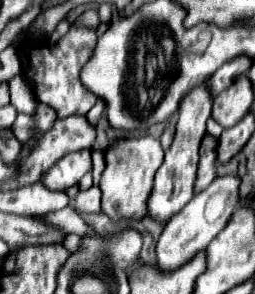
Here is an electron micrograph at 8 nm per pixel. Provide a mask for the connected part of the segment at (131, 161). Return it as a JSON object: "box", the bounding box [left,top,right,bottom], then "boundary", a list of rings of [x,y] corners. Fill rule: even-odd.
{"box":[100,135,164,221],"boundary":[[[150,135],[140,137],[140,139],[120,139],[106,151],[104,157],[106,157],[106,169],[100,181],[102,211],[112,221],[144,219],[146,217],[146,197],[150,197],[152,179],[164,159],[160,141]]]}

